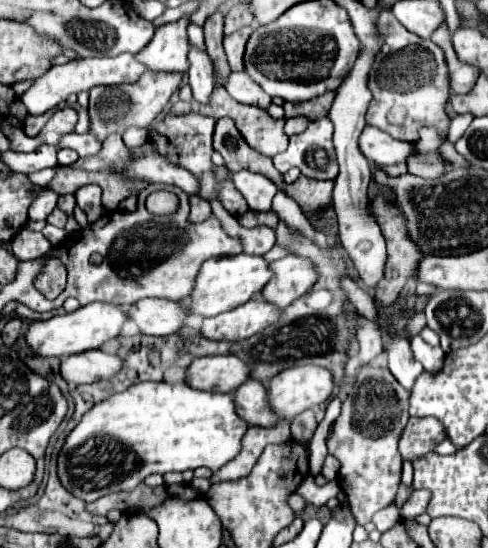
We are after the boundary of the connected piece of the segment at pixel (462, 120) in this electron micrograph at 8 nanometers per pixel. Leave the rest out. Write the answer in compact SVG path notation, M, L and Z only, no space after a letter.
M464 113L464 115L454 115L452 117L452 125L450 125L450 133L448 133L448 141L456 143L456 139L460 139L460 135L468 129L468 125L472 123L472 115Z

